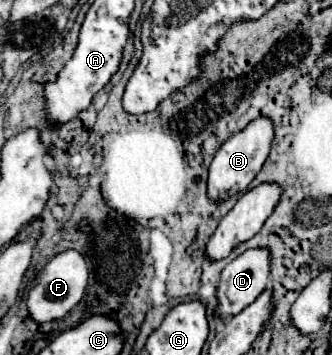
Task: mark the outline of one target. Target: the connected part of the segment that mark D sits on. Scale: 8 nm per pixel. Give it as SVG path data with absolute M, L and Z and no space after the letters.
M247 249L231 261L219 277L217 285L217 319L227 319L251 305L269 283L269 251Z

